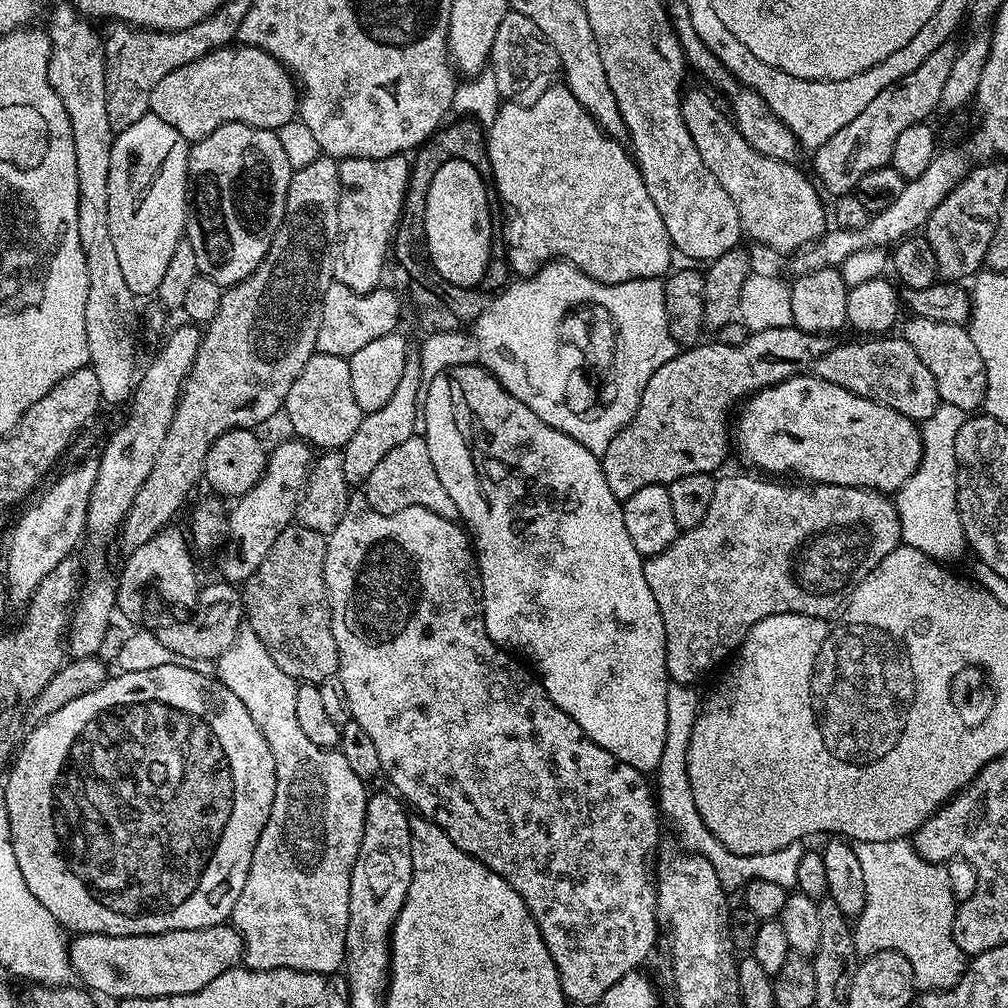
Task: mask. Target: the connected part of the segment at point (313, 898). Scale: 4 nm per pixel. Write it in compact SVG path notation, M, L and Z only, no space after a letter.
M242 630L236 635L234 646L226 650L218 661L218 678L234 694L238 694L238 702L246 706L250 718L254 718L254 726L262 730L262 738L266 738L266 746L270 746L270 754L274 754L274 766L276 767L276 789L274 790L274 806L270 810L270 818L258 838L258 846L254 846L254 858L250 862L250 874L246 874L246 886L242 886L242 894L238 894L238 902L234 902L234 910L230 917L233 928L238 929L240 937L244 940L243 963L252 968L255 972L265 972L266 970L287 970L289 972L315 972L318 976L336 974L345 967L346 964L346 930L350 922L350 878L354 870L354 862L358 858L358 850L362 846L362 834L364 833L364 823L366 822L366 806L370 795L366 790L365 781L350 770L346 758L342 758L339 750L329 750L322 746L314 746L310 738L306 738L306 733L302 730L302 725L298 723L296 709L296 685L297 681L290 678L290 674L282 674L278 667L278 662L270 654L268 647L256 637L251 630Z

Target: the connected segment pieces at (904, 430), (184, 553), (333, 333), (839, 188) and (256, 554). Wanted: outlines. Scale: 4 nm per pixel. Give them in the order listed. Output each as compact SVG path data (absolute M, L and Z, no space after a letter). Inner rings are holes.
M815 374L792 376L781 384L764 388L743 401L739 412L740 421L734 424L735 451L736 448L740 451L741 458L752 467L749 469L764 474L797 472L804 482L871 488L874 492L895 494L910 474L918 470L922 458L917 421L898 414L898 410L890 410L890 406L842 390L842 386L834 386L834 382L826 382Z
M167 526L160 532L150 538L150 542L142 542L142 546L131 549L127 553L128 557L124 560L124 569L118 572L116 582L116 612L124 615L128 620L140 620L144 616L144 595L148 588L157 588L168 600L176 600L180 596L180 587L185 584L186 587L195 589L196 584L196 564L192 561L193 549L190 547L190 540L187 535L184 536L176 529L176 526Z
M333 283L322 298L322 314L318 322L317 352L345 358L358 354L362 346L382 338L382 334L397 331L400 324L400 300L387 286L372 292L355 292L350 286Z
M955 43L943 44L918 70L906 74L898 82L886 86L854 122L842 126L834 134L834 138L826 138L822 146L814 150L816 156L812 160L812 166L816 170L815 179L822 185L825 193L833 192L833 197L839 197L845 193L851 193L858 186L858 178L863 178L870 174L870 170L878 170L891 165L894 154L894 142L898 142L898 134L906 130L909 126L925 123L929 119L928 115L934 113L940 107L942 90L946 86L946 78L950 70L954 70L954 58L958 48Z
M299 438L284 440L268 454L268 465L264 477L249 492L235 501L236 504L226 516L226 539L219 549L220 572L225 581L237 586L258 570L258 565L270 554L270 546L278 539L278 534L296 520L296 507L300 505L300 496L308 472L312 468L314 452L309 445Z

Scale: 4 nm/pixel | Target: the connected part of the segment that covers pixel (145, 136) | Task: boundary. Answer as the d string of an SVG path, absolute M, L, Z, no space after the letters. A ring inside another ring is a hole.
M154 115L143 116L134 122L134 126L126 126L115 133L110 150L110 238L114 238L114 251L118 254L118 263L122 275L126 278L126 286L137 298L152 296L158 290L158 282L162 282L162 274L166 274L166 265L174 254L174 246L178 246L186 232L186 217L190 203L190 185L188 183L188 149L189 141L174 130L174 126L166 126L162 118Z

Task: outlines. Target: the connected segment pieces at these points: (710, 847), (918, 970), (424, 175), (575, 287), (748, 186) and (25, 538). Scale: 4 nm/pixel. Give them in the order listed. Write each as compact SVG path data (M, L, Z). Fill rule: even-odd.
M669 683L666 690L666 746L662 746L662 758L658 762L654 773L654 795L658 801L659 811L663 819L672 823L676 836L689 853L705 856L714 866L714 874L726 890L743 889L750 880L762 882L775 882L778 886L792 890L795 889L798 878L798 866L802 863L804 852L800 850L785 850L771 852L770 854L750 854L739 856L726 846L722 846L702 822L698 814L698 806L694 806L694 796L690 790L688 777L688 751L690 750L690 734L694 730L696 716L700 713L701 697L696 697L695 687L687 684Z
M907 839L890 842L855 841L858 863L866 878L866 898L874 909L892 904L892 920L855 921L856 950L861 957L876 952L901 952L910 962L915 987L929 992L953 988L966 967L964 951L954 942L954 920L958 907L950 890L950 874L943 864L926 862Z
M471 118L452 119L437 128L419 148L415 149L410 160L408 188L404 191L404 205L400 211L400 222L396 225L394 237L394 260L397 260L404 267L405 274L412 279L412 282L419 282L424 278L426 266L430 262L428 243L424 240L424 203L426 202L428 187L438 170L438 166L442 166L442 162L450 162L451 160L470 162L470 166L474 166L478 170L478 174L485 182L492 180L485 125Z
M563 258L544 265L532 276L513 279L508 287L489 303L487 310L471 326L452 332L434 332L425 335L423 339L425 339L424 345L421 346L420 353L418 353L421 381L430 381L446 369L459 364L479 364L494 378L498 378L500 385L510 394L514 394L514 398L518 398L518 402L522 402L522 406L530 406L530 410L534 410L534 414L538 414L538 418L542 418L542 422L546 422L546 426L554 426L554 430L562 430L562 434L570 434L570 438L574 438L574 442L582 442L582 446L586 446L586 450L590 450L590 454L598 457L604 455L606 446L610 446L610 442L614 442L616 435L634 418L634 414L638 410L638 402L642 402L642 390L646 390L646 382L650 382L654 370L658 370L658 366L666 366L666 362L670 362L670 358L674 358L678 351L678 345L670 334L663 279L603 284L590 278ZM591 301L600 303L606 310L610 310L610 314L614 315L619 324L624 324L624 348L622 349L624 388L620 388L620 392L615 392L614 406L600 416L599 420L583 421L572 416L573 411L566 406L562 392L556 392L556 387L560 384L561 379L556 344L560 341L560 323L565 316L572 309L579 308L581 304Z
M690 88L680 102L686 128L694 138L694 146L698 146L698 154L702 154L702 162L706 162L706 170L718 178L722 190L730 194L730 202L738 206L741 229L758 243L787 254L795 254L819 240L829 227L830 216L824 213L821 193L810 176L808 181L807 174L799 172L795 163L775 160L750 146L722 108L720 113L719 106L706 93Z
M84 460L81 464L66 469L44 493L41 491L31 501L33 504L21 514L20 521L12 530L12 541L8 544L6 587L8 599L13 605L27 605L28 599L38 590L42 578L46 578L46 574L50 574L50 570L54 570L58 562L73 555L79 544L81 547L86 536L86 512L90 506L90 490L94 490L94 478L98 478L97 461Z

